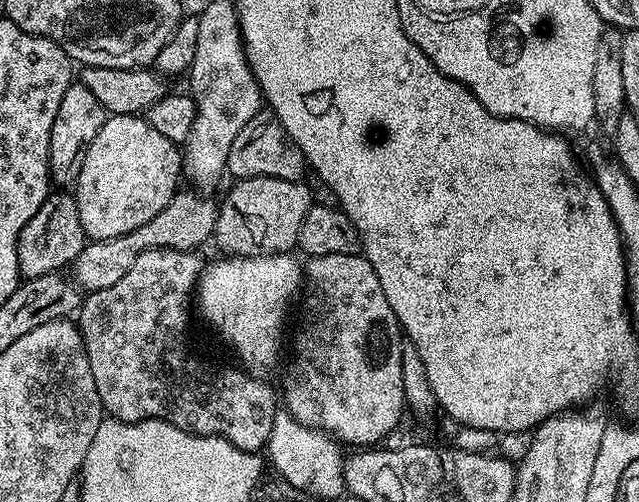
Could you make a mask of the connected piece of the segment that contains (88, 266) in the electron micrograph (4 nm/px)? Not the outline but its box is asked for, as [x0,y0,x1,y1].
[71,190,218,293]

